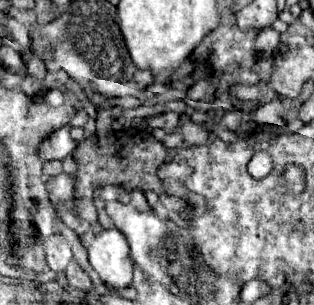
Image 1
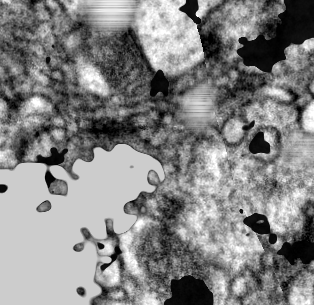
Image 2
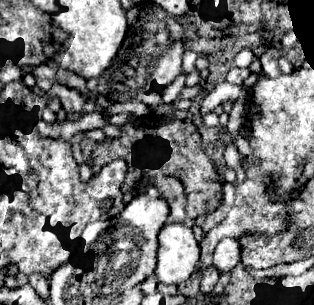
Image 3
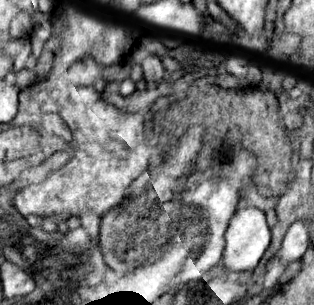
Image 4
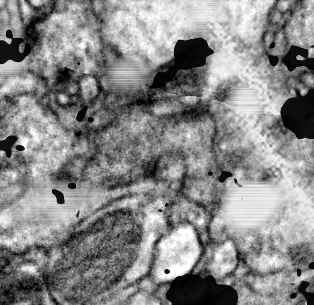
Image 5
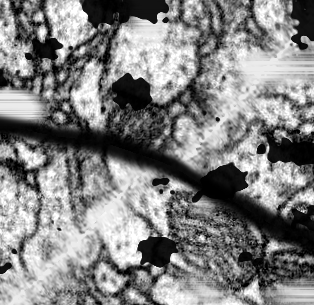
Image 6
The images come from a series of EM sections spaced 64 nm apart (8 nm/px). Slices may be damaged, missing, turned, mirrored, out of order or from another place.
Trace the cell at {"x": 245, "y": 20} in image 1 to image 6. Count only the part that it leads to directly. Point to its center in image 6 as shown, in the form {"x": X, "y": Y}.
{"x": 270, "y": 12}

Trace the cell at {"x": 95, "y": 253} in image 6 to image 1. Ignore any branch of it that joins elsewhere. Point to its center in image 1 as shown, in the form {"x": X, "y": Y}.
{"x": 59, "y": 253}

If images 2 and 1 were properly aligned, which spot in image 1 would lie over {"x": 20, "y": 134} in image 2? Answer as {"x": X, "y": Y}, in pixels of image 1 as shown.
{"x": 37, "y": 131}

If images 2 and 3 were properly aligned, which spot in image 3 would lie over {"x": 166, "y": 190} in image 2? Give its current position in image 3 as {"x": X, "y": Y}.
{"x": 106, "y": 188}

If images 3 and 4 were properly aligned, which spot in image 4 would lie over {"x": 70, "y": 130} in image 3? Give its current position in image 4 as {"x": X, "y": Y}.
{"x": 150, "y": 99}

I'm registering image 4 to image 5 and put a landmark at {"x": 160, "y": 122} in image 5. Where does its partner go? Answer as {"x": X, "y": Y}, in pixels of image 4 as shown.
{"x": 228, "y": 93}

